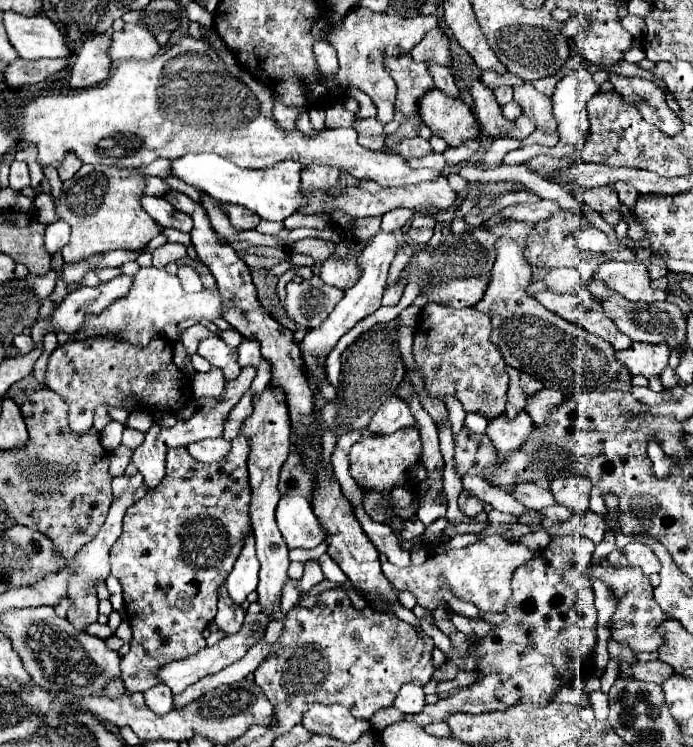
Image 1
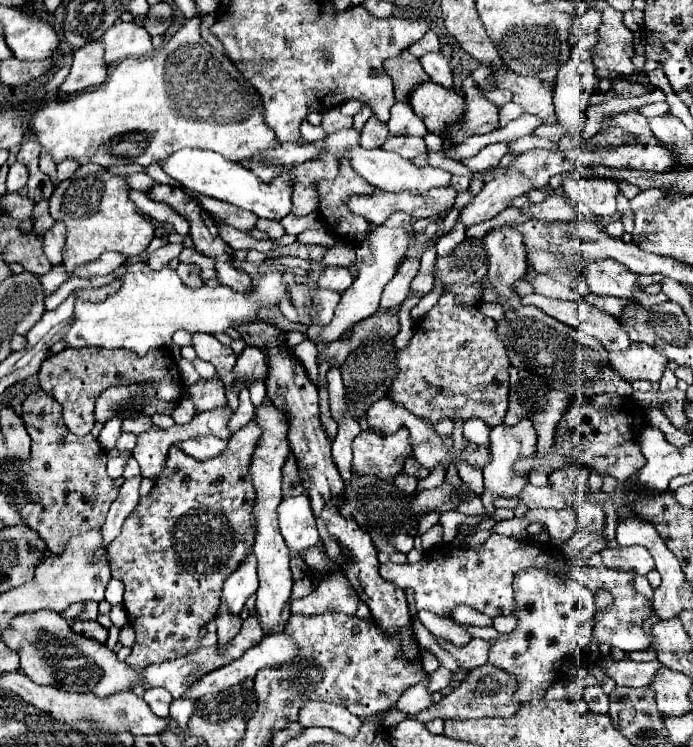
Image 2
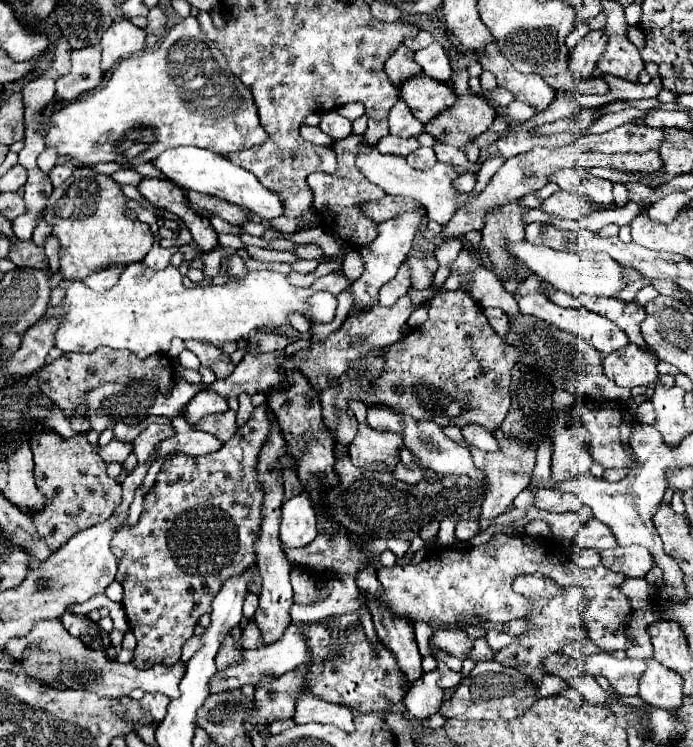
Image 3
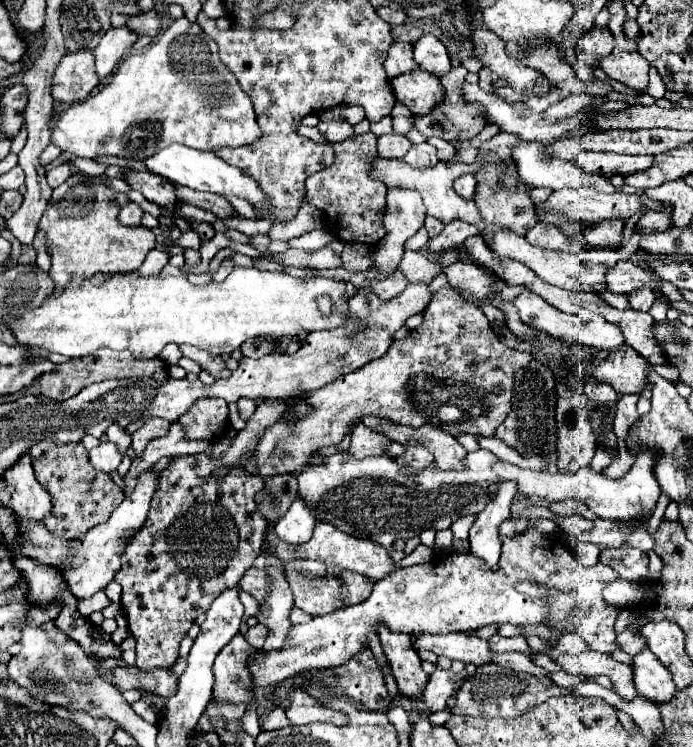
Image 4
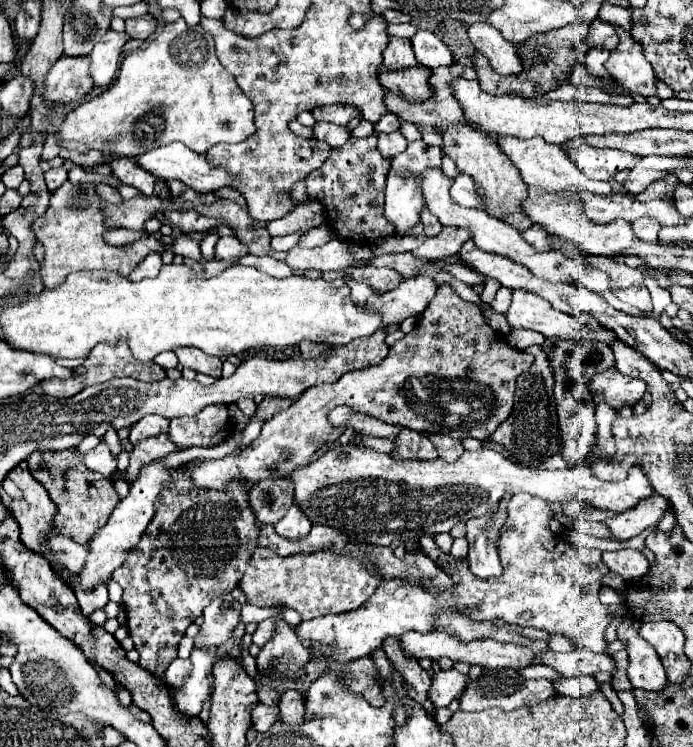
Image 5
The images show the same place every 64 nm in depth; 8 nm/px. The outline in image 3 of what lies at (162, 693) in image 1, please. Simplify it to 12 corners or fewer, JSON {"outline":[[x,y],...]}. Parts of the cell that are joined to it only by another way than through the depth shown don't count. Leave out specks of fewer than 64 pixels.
{"outline":[[144,694],[142,712],[158,724],[164,720],[170,699],[163,694]]}

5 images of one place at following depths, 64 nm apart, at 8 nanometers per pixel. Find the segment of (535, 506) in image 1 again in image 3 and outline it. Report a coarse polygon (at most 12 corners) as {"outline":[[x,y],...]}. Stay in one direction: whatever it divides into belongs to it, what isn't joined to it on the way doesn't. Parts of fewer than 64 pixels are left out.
{"outline":[[544,489],[534,506],[560,514],[583,504],[573,494]]}

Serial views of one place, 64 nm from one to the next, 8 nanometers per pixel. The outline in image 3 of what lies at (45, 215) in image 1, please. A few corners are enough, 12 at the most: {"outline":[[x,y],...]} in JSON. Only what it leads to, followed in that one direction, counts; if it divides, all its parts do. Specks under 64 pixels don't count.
{"outline":[[40,218],[34,230],[34,242],[36,246],[44,246],[46,238],[50,236],[52,228],[44,224]]}

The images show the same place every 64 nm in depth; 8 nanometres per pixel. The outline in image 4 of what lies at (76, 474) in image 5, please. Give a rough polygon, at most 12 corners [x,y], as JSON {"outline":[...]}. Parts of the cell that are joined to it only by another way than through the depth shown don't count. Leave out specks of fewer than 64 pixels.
{"outline":[[80,442],[36,444],[44,526],[78,540],[124,500]]}

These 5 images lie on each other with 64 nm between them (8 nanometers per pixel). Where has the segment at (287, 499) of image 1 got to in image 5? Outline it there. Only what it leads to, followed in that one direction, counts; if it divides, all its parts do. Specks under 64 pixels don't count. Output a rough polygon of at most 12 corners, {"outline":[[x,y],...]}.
{"outline":[[292,504],[274,524],[284,538],[298,540],[310,532],[312,522]]}

